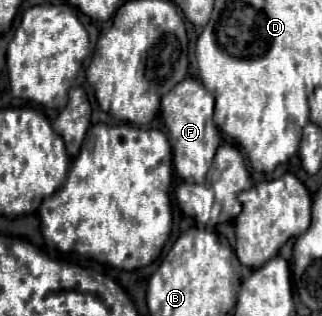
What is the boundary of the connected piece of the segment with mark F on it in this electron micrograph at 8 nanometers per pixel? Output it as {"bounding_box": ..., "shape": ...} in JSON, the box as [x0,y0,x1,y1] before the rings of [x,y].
{"bounding_box":[161,77,221,183],"shape":[[[187,77],[177,83],[161,99],[161,117],[169,131],[169,143],[173,147],[175,174],[189,183],[205,183],[207,169],[215,157],[221,142],[220,133],[213,122],[215,99],[201,85],[199,79]]]}

